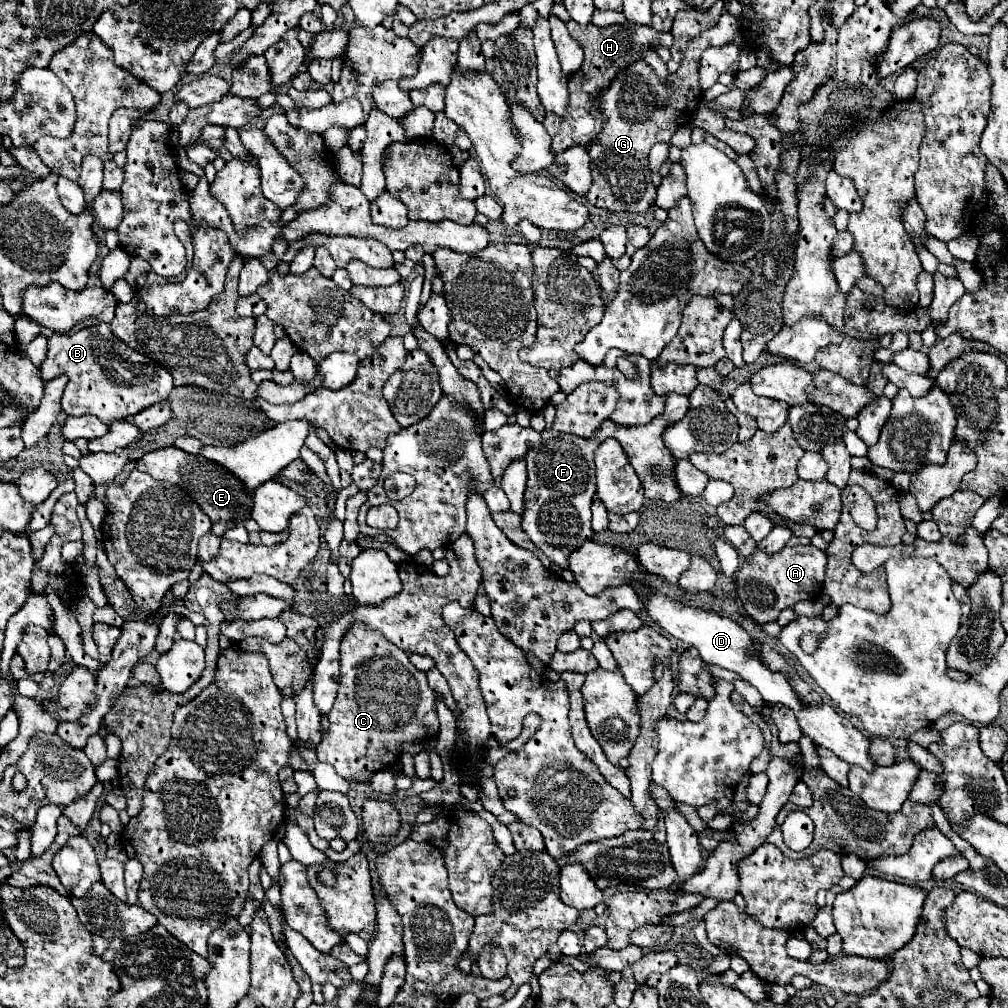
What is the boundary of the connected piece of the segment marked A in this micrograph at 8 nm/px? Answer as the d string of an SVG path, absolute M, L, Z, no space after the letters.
M797 545L797 547L783 547L775 555L767 555L763 551L757 551L753 555L751 563L743 563L735 579L739 583L737 595L741 597L747 613L757 621L757 623L767 623L775 621L777 615L791 607L793 603L809 597L817 597L821 591L817 591L823 583L827 567L827 555L825 551L817 549L815 545Z

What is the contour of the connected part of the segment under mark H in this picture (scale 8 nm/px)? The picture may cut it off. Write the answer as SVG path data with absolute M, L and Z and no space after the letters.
M569 21L567 29L573 35L573 39L577 39L577 43L583 47L585 61L583 61L581 69L569 77L571 107L567 111L567 117L563 117L563 119L555 117L553 123L543 121L545 129L549 131L549 135L553 139L551 147L555 153L561 153L573 145L589 145L601 133L605 115L603 115L603 111L599 111L599 99L601 99L601 93L611 85L611 81L615 79L615 75L619 73L619 69L623 65L631 65L631 63L639 61L641 53L645 49L649 49L651 43L657 43L663 47L671 47L671 43L673 43L671 33L659 33L649 25L639 25L639 23L631 23L631 21L625 21L625 25L609 25L609 27L597 27L593 23L579 25L575 21Z

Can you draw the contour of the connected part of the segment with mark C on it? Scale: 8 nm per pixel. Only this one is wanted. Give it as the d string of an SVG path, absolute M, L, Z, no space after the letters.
M353 623L349 633L341 641L341 681L335 705L327 713L327 717L331 727L327 735L323 735L323 741L317 745L317 757L319 761L333 765L335 771L347 781L353 781L363 773L391 769L403 751L403 743L429 741L439 731L435 695L427 683L425 671L413 667L407 653L403 653L383 635L379 635L379 631L363 623Z

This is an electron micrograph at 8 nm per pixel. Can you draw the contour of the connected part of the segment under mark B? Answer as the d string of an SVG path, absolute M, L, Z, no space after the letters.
M97 323L97 325L85 327L81 331L53 333L49 337L47 359L43 361L43 365L39 369L41 369L43 383L49 383L51 379L55 379L59 375L65 375L69 379L69 383L63 391L63 411L67 415L95 415L105 425L111 425L117 419L129 419L129 417L137 415L139 411L165 401L173 389L173 377L167 373L167 369L163 369L159 363L147 359L145 355L133 351L121 339L115 339L115 335L111 335L109 323Z

